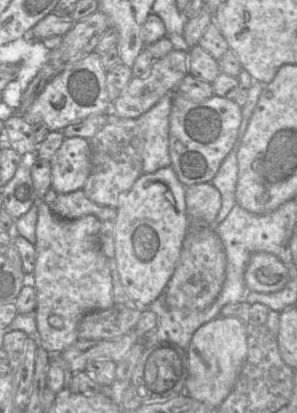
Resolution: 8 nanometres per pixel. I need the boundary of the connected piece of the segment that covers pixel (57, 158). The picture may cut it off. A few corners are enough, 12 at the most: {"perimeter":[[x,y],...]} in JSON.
{"perimeter":[[65,138],[50,160],[51,189],[83,188],[90,143]]}

